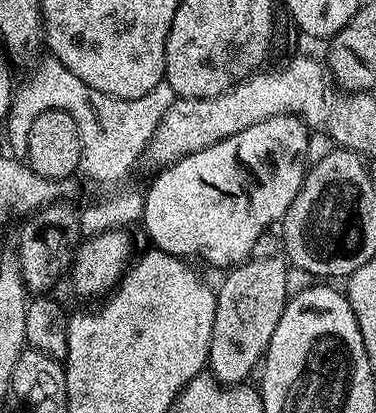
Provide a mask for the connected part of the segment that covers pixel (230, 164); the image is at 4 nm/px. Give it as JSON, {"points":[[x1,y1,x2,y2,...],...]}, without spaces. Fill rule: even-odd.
{"points":[[272,118,269,122,254,124,254,128,246,128,233,138,224,138,213,146,185,153,185,158,166,167,144,194,142,227,152,241,149,243,155,249,177,256,201,254,206,261,225,268,243,263,252,254,250,252,263,236,264,229,275,227,283,219,304,183,303,157,310,130,303,124,287,126,286,123]]}

